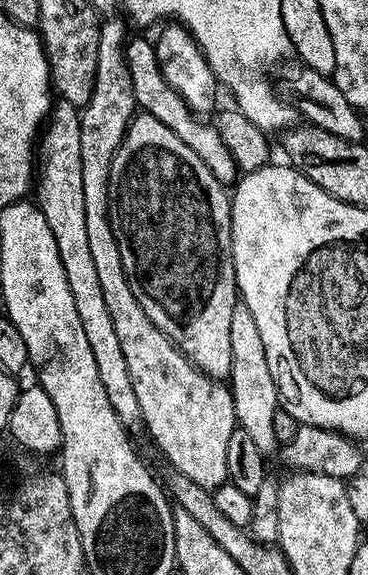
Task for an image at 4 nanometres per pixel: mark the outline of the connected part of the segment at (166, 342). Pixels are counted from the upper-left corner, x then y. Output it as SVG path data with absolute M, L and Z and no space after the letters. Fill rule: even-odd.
M120 19L102 20L93 97L89 97L86 107L79 112L81 185L85 188L89 253L97 269L109 317L113 317L113 329L117 329L117 342L121 345L121 353L125 353L125 365L129 365L129 377L141 405L146 434L151 434L152 441L163 450L174 470L185 473L185 477L197 481L197 485L214 492L215 488L228 482L229 437L233 437L237 426L230 386L196 367L168 335L149 321L145 309L141 309L137 297L133 297L133 289L129 289L127 274L121 265L121 249L117 249L107 212L107 182L113 157L137 114L125 46L129 38L128 24Z

